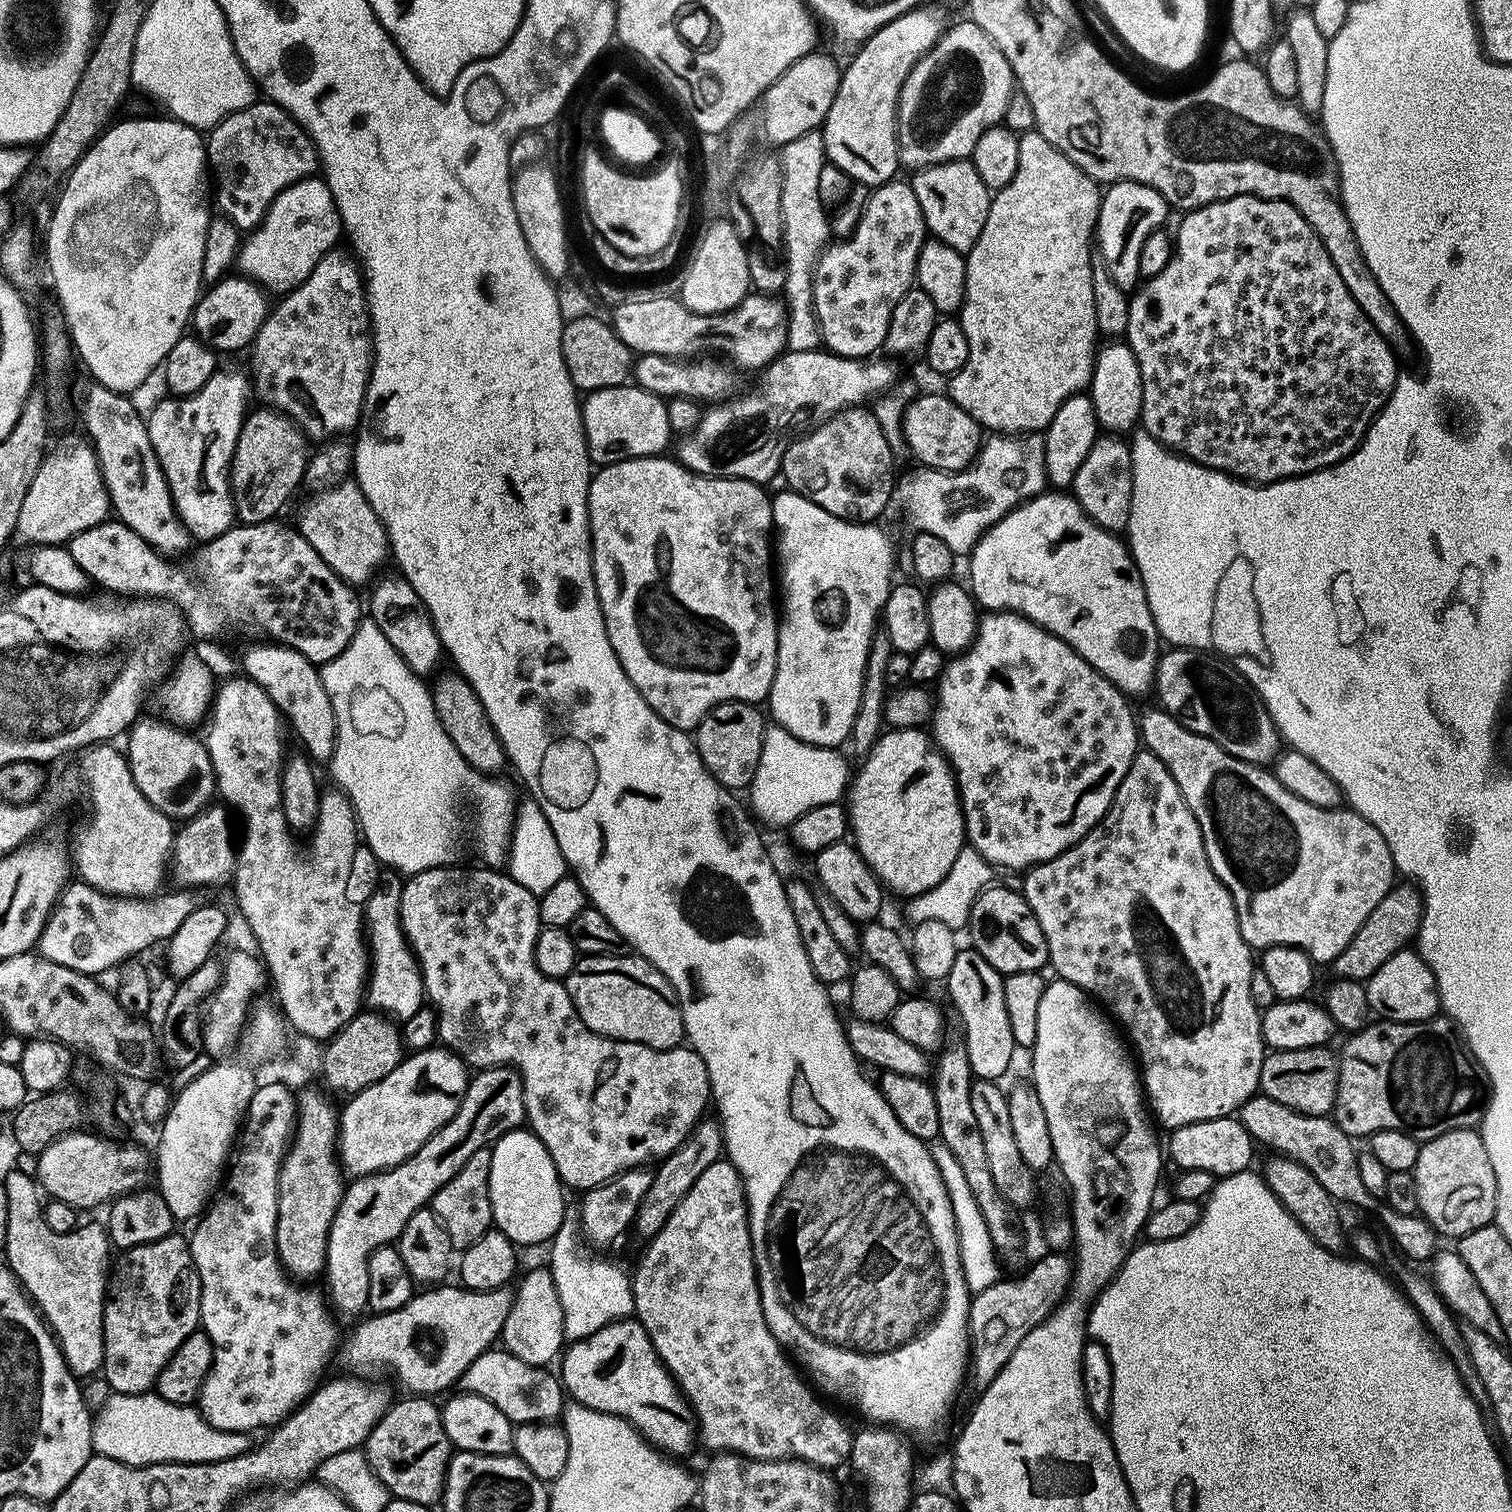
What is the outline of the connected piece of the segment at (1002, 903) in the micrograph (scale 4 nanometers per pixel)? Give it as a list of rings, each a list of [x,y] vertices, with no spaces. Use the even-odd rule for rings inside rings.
[[[989,886],[970,910],[967,934],[972,935],[971,947],[975,948],[982,958],[994,966],[1001,974],[1018,974],[1019,972],[1038,972],[1048,962],[1046,934],[1042,934],[1042,926],[1038,926],[1038,918],[1030,910],[1020,892],[1005,886]]]

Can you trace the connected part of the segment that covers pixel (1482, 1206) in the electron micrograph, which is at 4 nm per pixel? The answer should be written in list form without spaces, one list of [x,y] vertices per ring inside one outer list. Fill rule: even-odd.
[[[1455,1128],[1446,1134],[1438,1134],[1438,1138],[1423,1141],[1419,1147],[1416,1164],[1411,1169],[1419,1215],[1424,1217],[1441,1237],[1459,1238],[1479,1228],[1489,1227],[1496,1218],[1496,1179],[1479,1131]]]

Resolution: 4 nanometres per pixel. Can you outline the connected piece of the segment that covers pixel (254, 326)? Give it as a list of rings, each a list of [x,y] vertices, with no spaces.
[[[229,274],[224,279],[215,281],[209,288],[212,289],[209,292],[207,289],[196,301],[196,308],[190,321],[191,331],[217,354],[240,352],[243,348],[245,351],[256,339],[258,330],[268,317],[269,293],[255,280],[239,274]]]

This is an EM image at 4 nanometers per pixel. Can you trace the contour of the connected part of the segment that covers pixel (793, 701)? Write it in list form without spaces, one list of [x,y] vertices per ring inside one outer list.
[[[783,490],[784,492],[775,493],[772,496],[772,523],[774,525],[774,536],[778,541],[778,568],[784,571],[784,600],[782,596],[782,615],[778,620],[778,627],[776,629],[776,673],[774,674],[774,682],[772,683],[772,693],[768,695],[766,701],[767,711],[770,713],[772,711],[772,716],[777,725],[781,728],[785,728],[787,732],[790,734],[794,734],[794,738],[798,738],[802,742],[806,742],[807,744],[813,744],[814,746],[818,746],[819,748],[835,748],[839,749],[841,747],[840,743],[847,741],[852,734],[852,727],[854,726],[855,716],[858,714],[859,710],[859,702],[862,700],[862,690],[863,690],[863,682],[864,682],[864,672],[867,670],[867,658],[868,651],[871,648],[871,640],[872,635],[878,631],[878,621],[881,619],[882,613],[884,611],[884,603],[886,602],[886,598],[890,594],[890,590],[892,589],[894,583],[894,577],[892,577],[892,563],[895,562],[896,556],[892,553],[892,540],[887,536],[886,533],[883,532],[879,527],[881,526],[876,522],[853,522],[850,520],[843,520],[842,518],[838,518],[834,514],[830,514],[826,510],[822,510],[822,506],[818,506],[814,502],[810,502],[805,496],[800,496],[798,493],[791,490]]]

